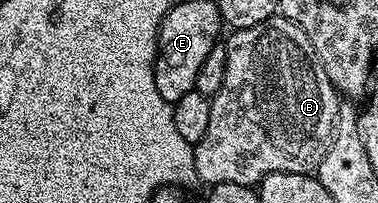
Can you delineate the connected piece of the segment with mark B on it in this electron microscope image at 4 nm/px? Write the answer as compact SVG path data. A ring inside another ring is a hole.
M275 17L260 25L239 27L231 35L234 36L225 40L224 85L220 85L218 92L211 98L212 117L208 120L208 129L204 132L204 137L200 137L200 141L193 144L196 173L199 180L203 184L206 182L206 185L232 182L237 185L254 187L261 183L264 177L268 177L268 173L300 173L305 175L313 172L320 165L324 153L328 153L330 143L334 139L334 125L338 121L340 96L334 90L332 81L328 81L328 73L324 73L324 65L320 65L320 57L316 57L316 49L312 49L312 41L308 41L308 33L304 33L304 29L300 29L300 25L296 25L292 21Z

